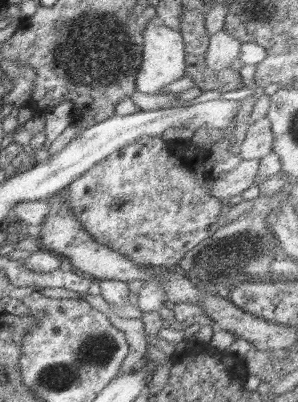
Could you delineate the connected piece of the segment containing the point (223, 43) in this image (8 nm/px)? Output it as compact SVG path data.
M221 30L210 36L210 46L206 55L206 68L210 72L220 72L229 68L239 59L242 43L232 34Z

